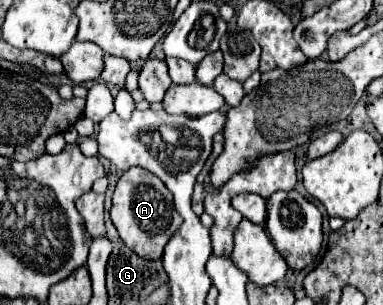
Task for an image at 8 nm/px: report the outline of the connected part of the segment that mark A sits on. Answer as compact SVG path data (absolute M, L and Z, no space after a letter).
M131 167L121 175L115 187L111 221L117 227L123 243L143 259L161 259L169 237L183 223L173 207L173 195L169 193L169 189L159 177L141 167Z

